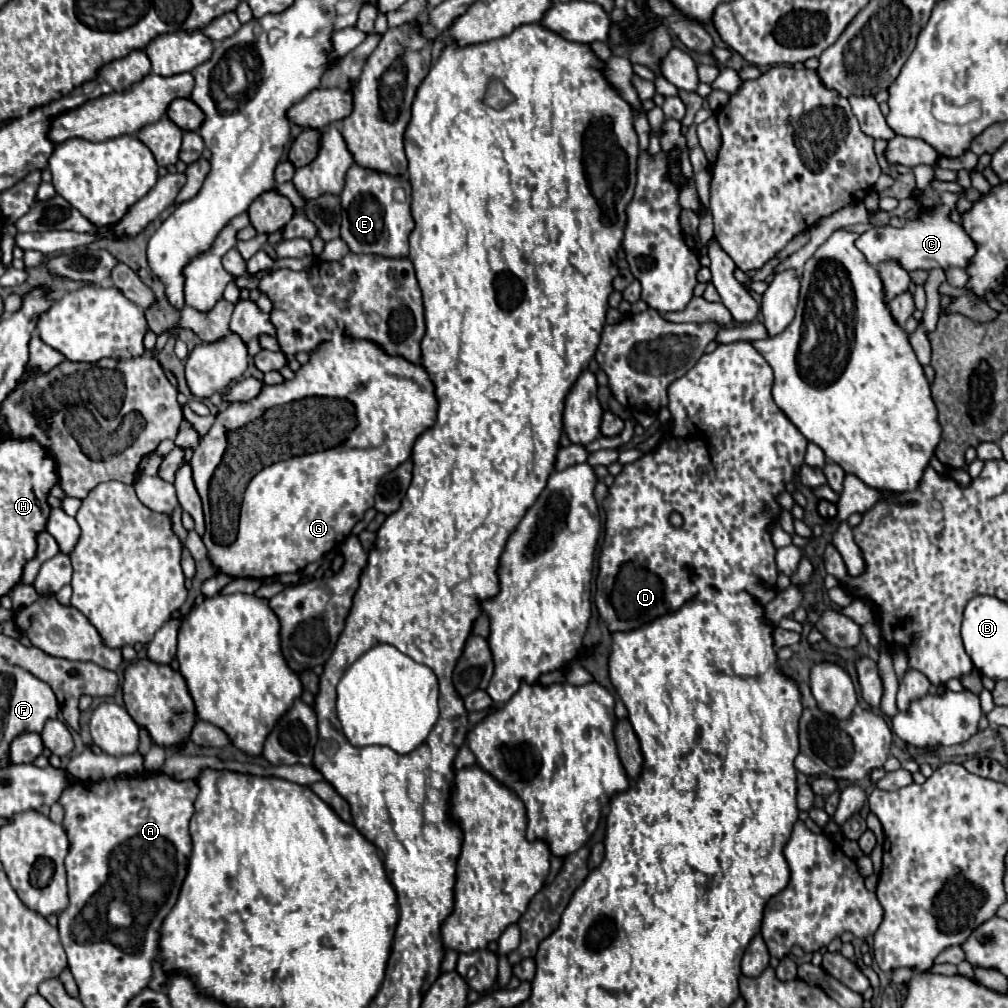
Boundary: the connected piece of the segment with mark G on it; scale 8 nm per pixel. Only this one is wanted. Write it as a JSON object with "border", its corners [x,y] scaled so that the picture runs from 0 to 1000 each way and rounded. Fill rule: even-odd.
{"border":[[[338,323],[332,325],[330,333],[324,337],[324,339],[318,339],[309,351],[307,351],[307,357],[305,361],[301,361],[295,369],[293,369],[293,375],[291,377],[283,377],[279,381],[271,381],[271,383],[265,383],[261,385],[261,389],[247,397],[247,399],[233,399],[233,401],[227,401],[221,409],[215,411],[211,423],[209,423],[205,433],[197,438],[197,442],[193,444],[191,448],[191,454],[189,454],[189,466],[191,466],[191,478],[193,478],[193,484],[201,496],[201,506],[203,506],[203,521],[204,527],[201,532],[201,538],[205,542],[205,548],[207,548],[207,556],[211,558],[211,562],[219,567],[219,569],[227,569],[231,573],[239,573],[239,571],[245,571],[245,573],[271,573],[275,569],[287,569],[287,567],[297,567],[299,563],[303,563],[307,558],[314,558],[322,552],[322,548],[326,548],[326,544],[332,544],[336,542],[348,528],[348,524],[360,514],[362,506],[370,504],[370,492],[372,492],[372,486],[374,486],[374,480],[376,476],[388,468],[392,462],[400,460],[406,452],[408,452],[408,444],[414,437],[414,433],[418,429],[422,429],[426,423],[430,423],[432,419],[432,411],[434,411],[434,393],[432,393],[432,381],[428,379],[424,367],[418,363],[418,361],[410,361],[410,359],[404,359],[402,355],[396,355],[396,353],[388,353],[388,351],[380,351],[380,347],[376,347],[376,343],[372,343],[372,339],[364,339],[364,337],[358,337],[358,335],[348,335]],[[249,419],[249,435],[255,437],[255,446],[263,446],[263,454],[261,454],[261,466],[257,466],[251,476],[247,478],[245,486],[243,486],[243,492],[241,492],[241,500],[239,500],[239,512],[237,512],[237,530],[235,530],[235,536],[233,540],[225,540],[225,542],[219,542],[213,538],[211,530],[209,530],[209,509],[207,492],[205,492],[205,486],[207,486],[207,476],[213,468],[213,464],[217,462],[221,450],[223,450],[223,444],[225,444],[225,427],[233,427],[233,425],[239,425],[243,421]]]}

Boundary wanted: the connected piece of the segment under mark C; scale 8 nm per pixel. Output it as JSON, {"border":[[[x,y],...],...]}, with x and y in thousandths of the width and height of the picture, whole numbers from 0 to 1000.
{"border":[[[936,190],[932,196],[928,208],[920,212],[912,212],[904,216],[896,226],[886,224],[870,224],[862,230],[854,232],[848,244],[858,252],[862,262],[872,262],[876,258],[890,258],[898,268],[926,268],[926,266],[959,266],[963,262],[963,256],[967,254],[967,240],[955,228],[953,222],[943,218],[943,208],[947,206],[947,200],[951,198],[949,192]]]}

